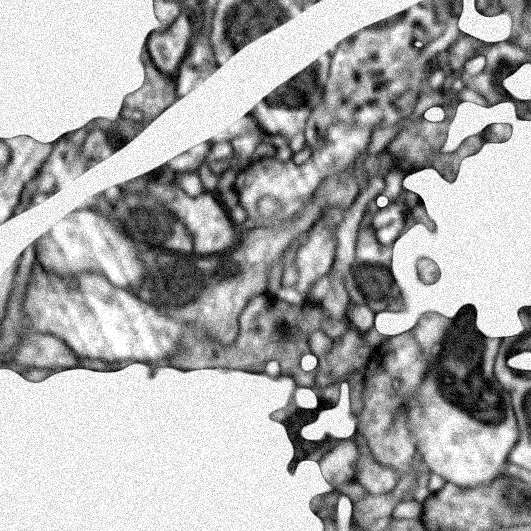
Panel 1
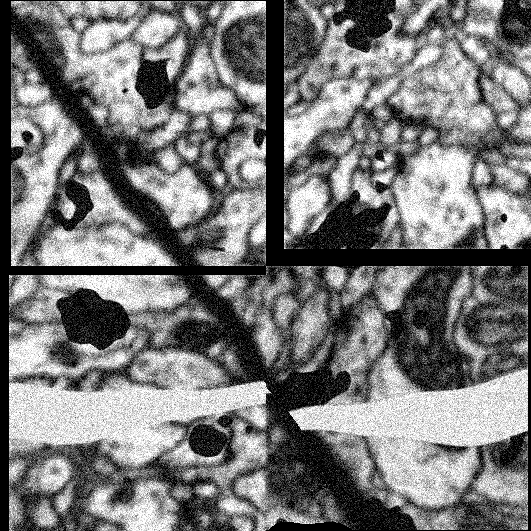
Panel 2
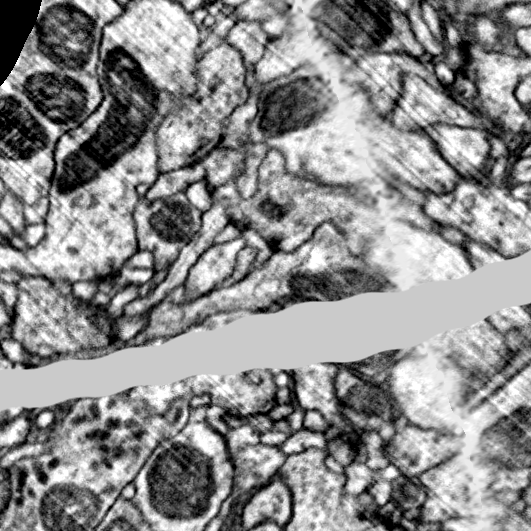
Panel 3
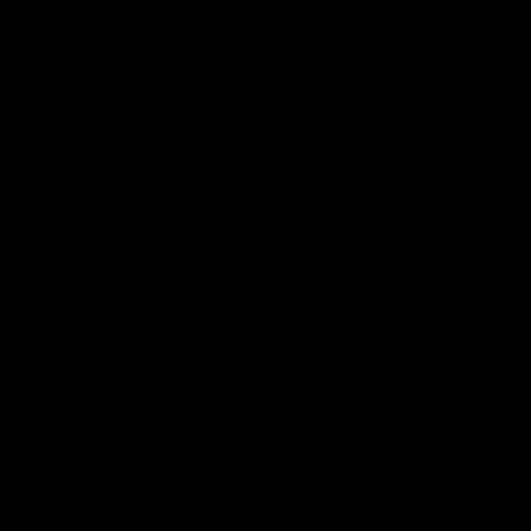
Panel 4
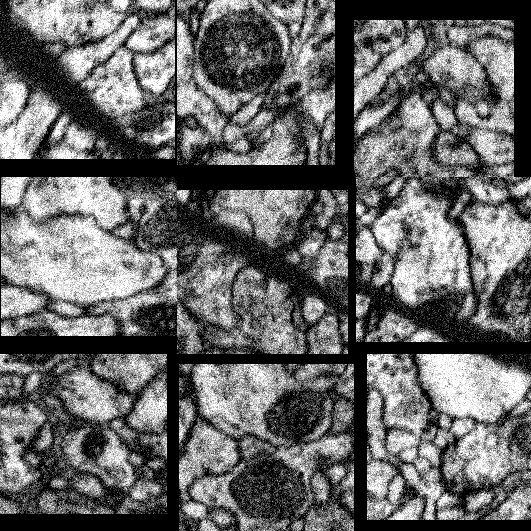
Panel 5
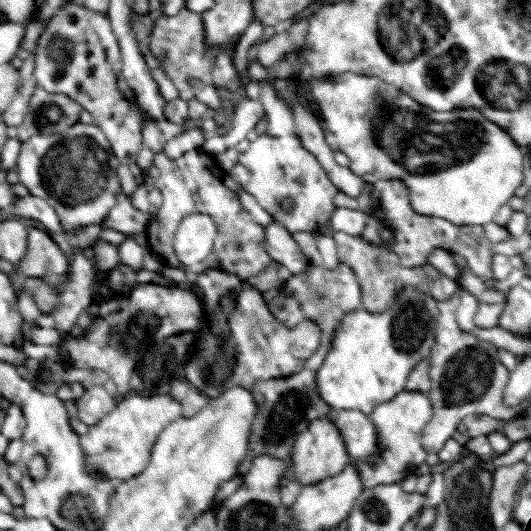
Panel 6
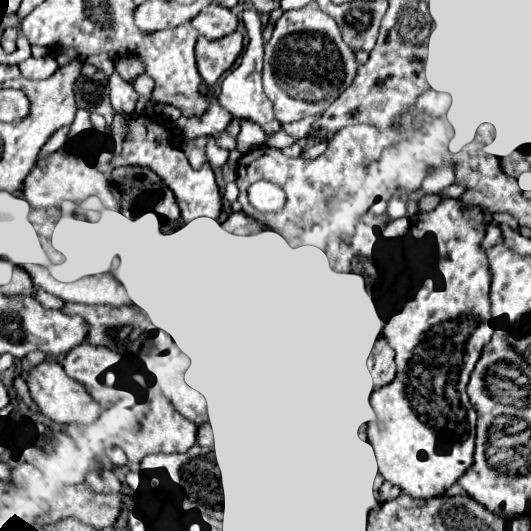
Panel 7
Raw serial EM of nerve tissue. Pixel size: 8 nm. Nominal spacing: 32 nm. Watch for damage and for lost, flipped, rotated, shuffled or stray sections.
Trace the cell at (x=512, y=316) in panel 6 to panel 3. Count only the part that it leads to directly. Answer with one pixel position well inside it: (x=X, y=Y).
(x=253, y=8)

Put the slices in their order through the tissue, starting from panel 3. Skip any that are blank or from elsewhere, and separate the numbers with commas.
3, 1, 2, 7, 5, 6

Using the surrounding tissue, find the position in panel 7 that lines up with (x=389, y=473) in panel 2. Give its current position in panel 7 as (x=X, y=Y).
(x=387, y=463)

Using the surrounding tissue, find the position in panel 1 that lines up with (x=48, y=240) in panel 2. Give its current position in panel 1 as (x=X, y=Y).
(x=28, y=285)

